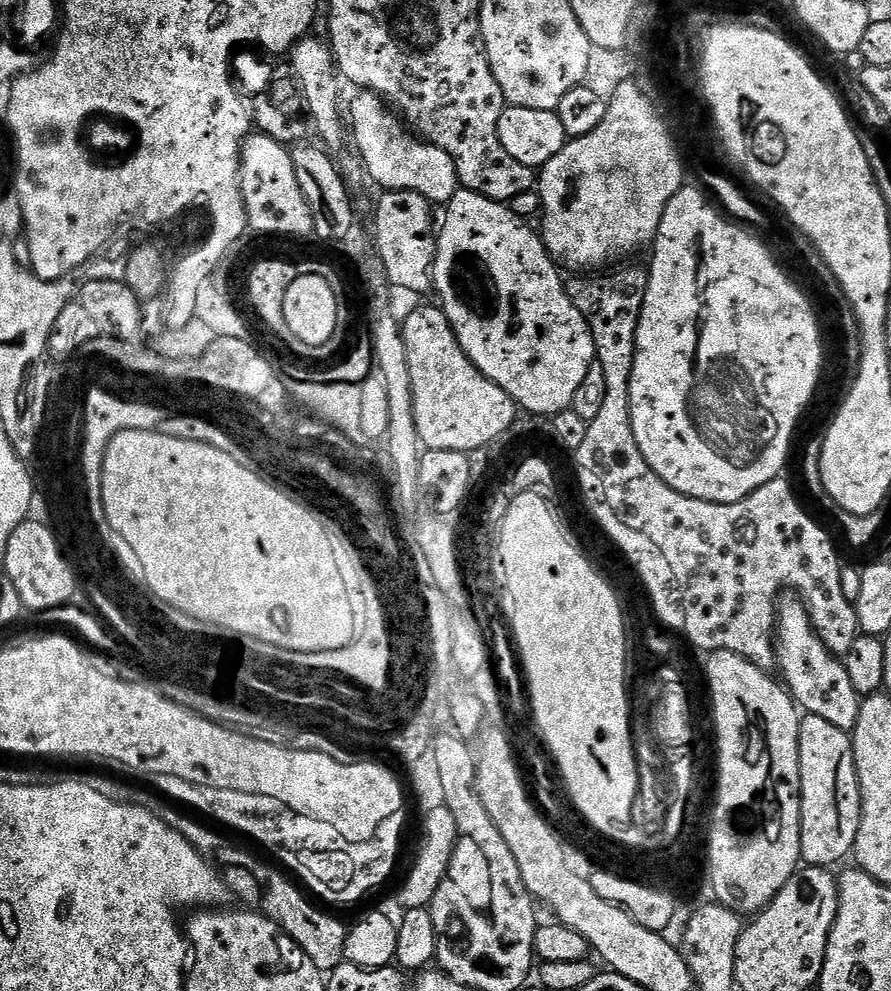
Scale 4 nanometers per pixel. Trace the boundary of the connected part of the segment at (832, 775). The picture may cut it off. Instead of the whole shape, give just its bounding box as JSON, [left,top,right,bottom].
[800,715,862,868]

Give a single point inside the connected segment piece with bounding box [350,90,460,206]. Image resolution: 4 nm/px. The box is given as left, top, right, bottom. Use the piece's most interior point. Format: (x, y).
(398, 160)

